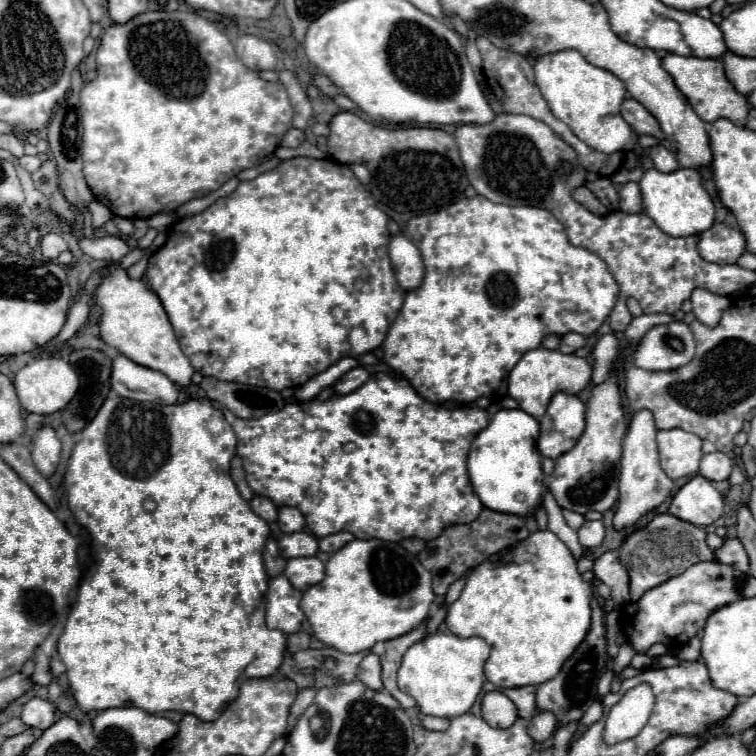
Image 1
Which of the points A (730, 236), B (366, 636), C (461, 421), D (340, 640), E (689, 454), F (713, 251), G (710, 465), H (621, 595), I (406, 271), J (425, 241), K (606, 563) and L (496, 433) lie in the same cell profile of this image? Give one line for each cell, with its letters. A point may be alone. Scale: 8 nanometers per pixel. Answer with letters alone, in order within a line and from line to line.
A F
B D
C
E
G
H K
I
J
L

